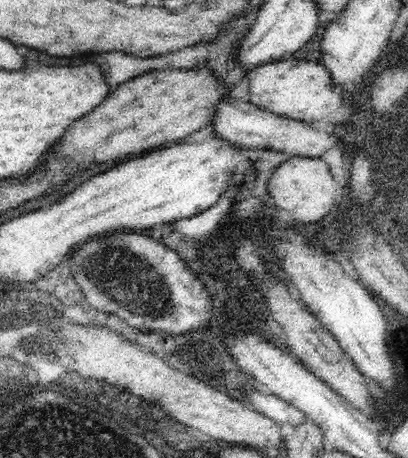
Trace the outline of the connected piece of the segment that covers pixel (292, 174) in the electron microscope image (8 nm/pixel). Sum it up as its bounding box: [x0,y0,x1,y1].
[266,156,345,223]

